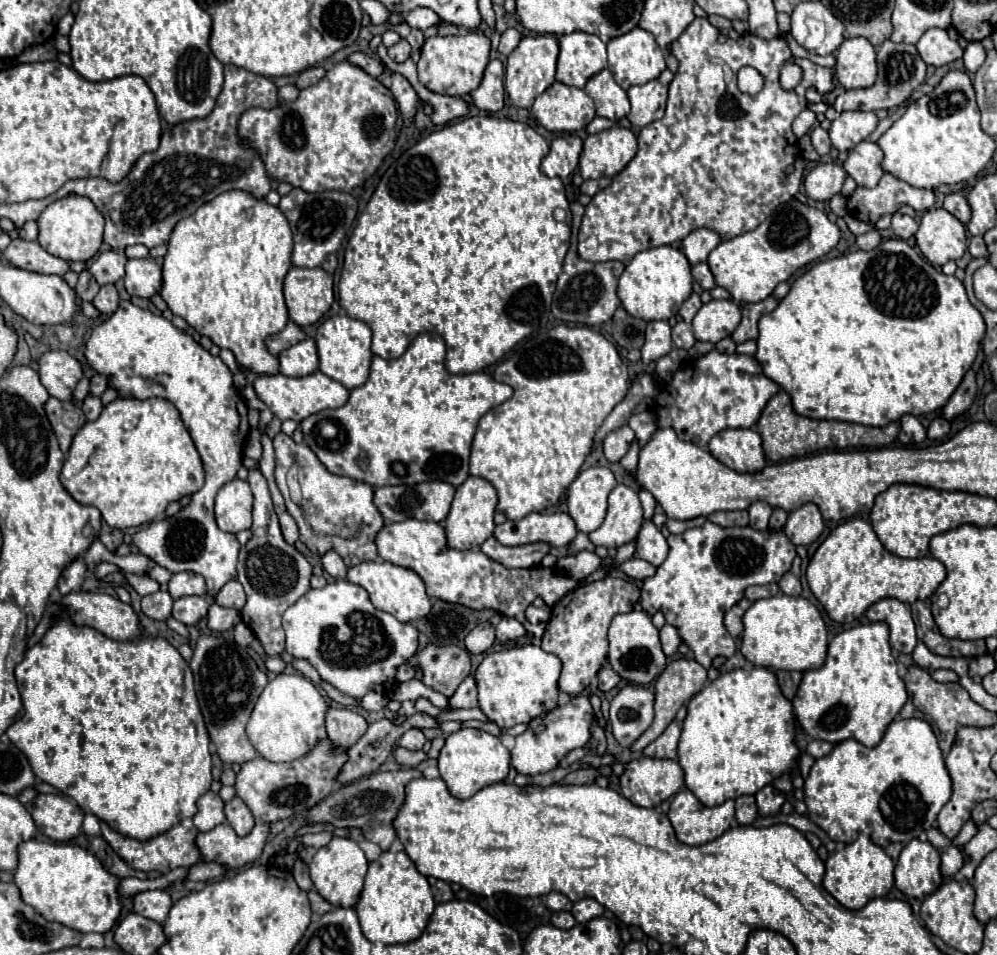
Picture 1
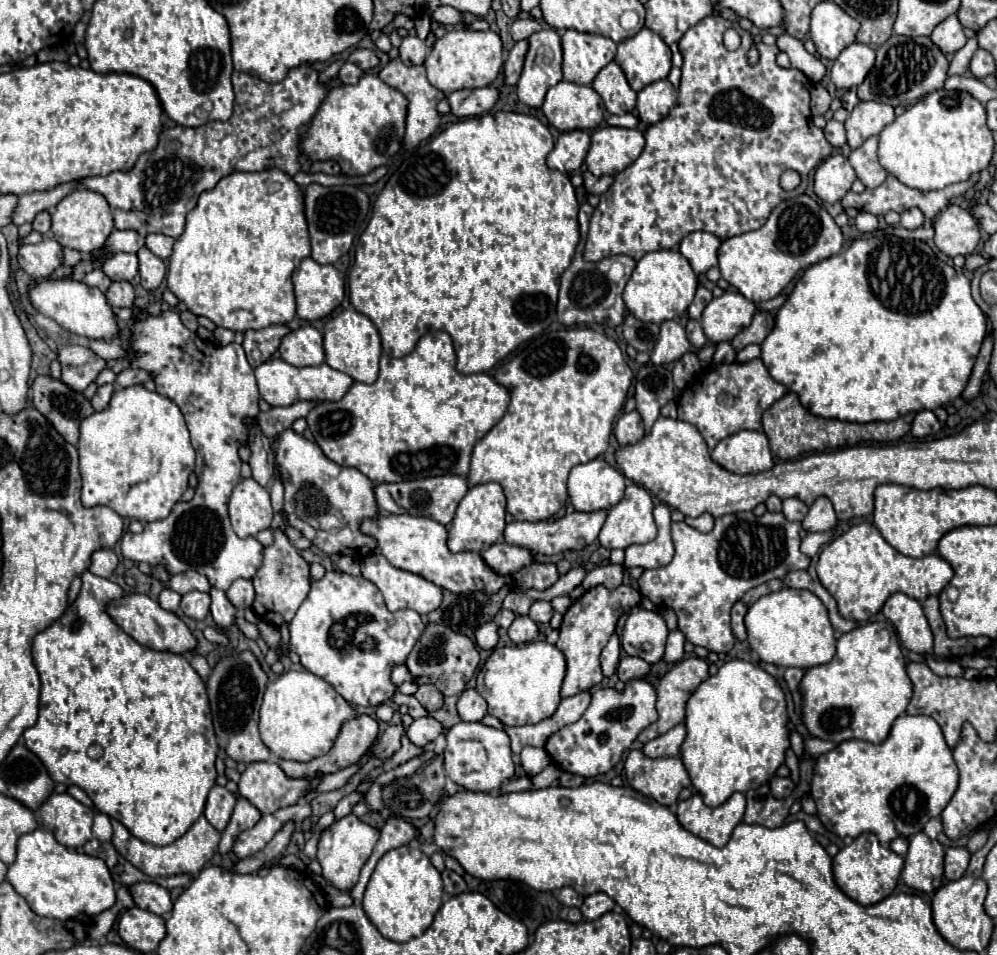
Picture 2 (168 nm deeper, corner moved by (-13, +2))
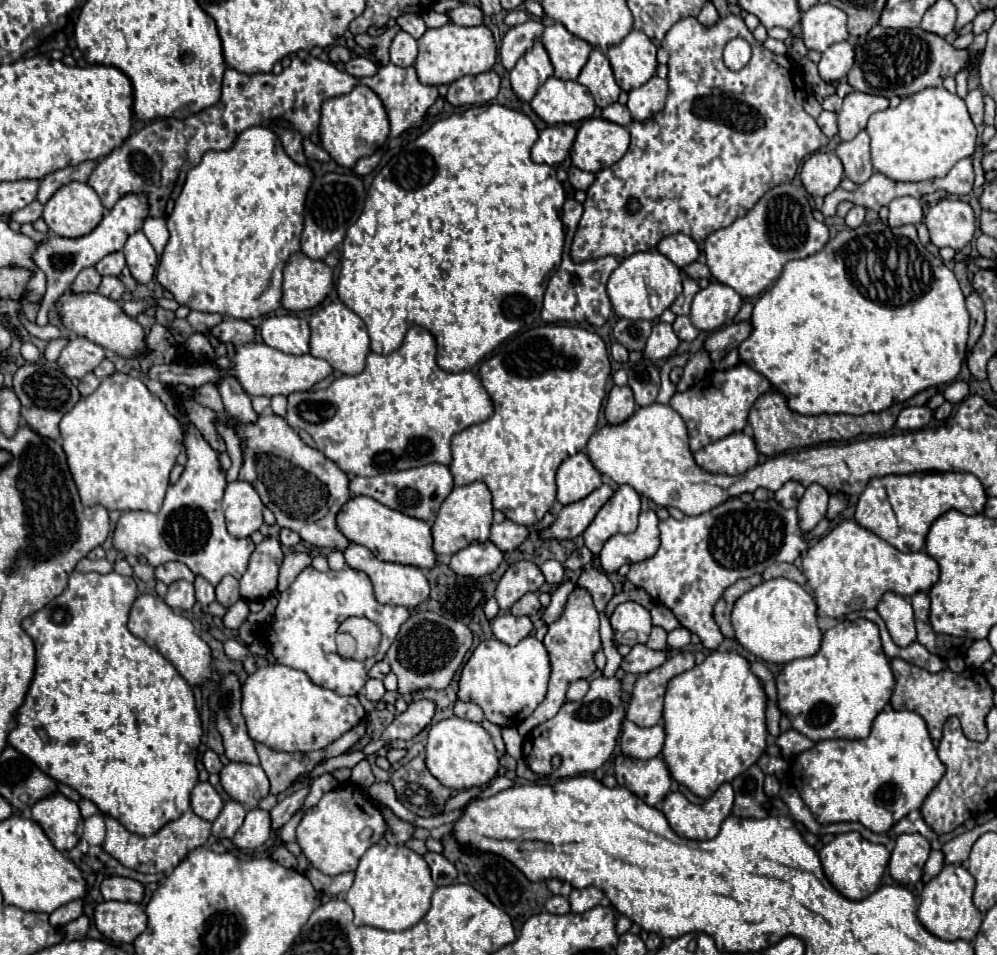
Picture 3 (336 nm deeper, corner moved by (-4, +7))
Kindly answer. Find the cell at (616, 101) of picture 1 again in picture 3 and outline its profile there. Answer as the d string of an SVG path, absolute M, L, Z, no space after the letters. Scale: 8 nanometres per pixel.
M597 48L591 52L591 58L589 58L587 66L583 66L577 82L583 84L585 88L589 88L589 92L593 94L595 104L599 108L615 104L619 94L621 94L621 88L615 82L615 76L613 76L609 60Z

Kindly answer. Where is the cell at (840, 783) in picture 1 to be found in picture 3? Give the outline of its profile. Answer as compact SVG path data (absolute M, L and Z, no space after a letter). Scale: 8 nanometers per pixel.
M883 710L875 720L869 738L865 740L823 740L801 752L793 760L793 782L813 818L827 826L833 822L859 822L871 832L885 834L909 812L919 810L929 792L945 774L945 764L939 760L925 720L911 710Z

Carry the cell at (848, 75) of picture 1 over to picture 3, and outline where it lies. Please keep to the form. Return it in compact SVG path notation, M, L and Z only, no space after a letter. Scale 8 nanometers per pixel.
M845 40L829 46L823 52L823 58L817 66L819 66L819 76L825 82L839 82L843 76L847 76L853 64L855 64L855 46L849 40Z

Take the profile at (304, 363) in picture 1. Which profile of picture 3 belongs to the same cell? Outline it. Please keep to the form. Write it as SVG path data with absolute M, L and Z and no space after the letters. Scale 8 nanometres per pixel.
M271 316L261 324L263 342L285 354L309 352L309 324L299 316Z

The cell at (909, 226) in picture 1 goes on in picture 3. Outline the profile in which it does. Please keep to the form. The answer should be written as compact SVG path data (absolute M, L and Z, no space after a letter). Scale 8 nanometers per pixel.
M911 196L895 198L889 204L889 226L905 226L919 224L923 220L923 206L919 200Z

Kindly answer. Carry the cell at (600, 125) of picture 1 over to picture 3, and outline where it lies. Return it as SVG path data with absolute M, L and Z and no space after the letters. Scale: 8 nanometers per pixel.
M619 102L603 108L603 118L609 120L609 122L615 122L615 124L621 124L621 126L629 126L633 122L629 108L621 106Z

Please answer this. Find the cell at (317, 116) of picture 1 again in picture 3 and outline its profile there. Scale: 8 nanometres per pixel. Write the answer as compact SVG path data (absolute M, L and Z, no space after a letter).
M357 84L349 94L327 98L321 108L319 138L329 156L343 168L353 168L357 160L373 156L389 136L389 118L381 98L365 84Z

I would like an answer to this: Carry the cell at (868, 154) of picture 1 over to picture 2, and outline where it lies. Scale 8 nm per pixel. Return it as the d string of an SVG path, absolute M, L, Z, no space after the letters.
M870 137L862 147L858 149L852 149L848 161L852 163L858 179L868 187L868 189L874 189L878 185L884 183L884 179L888 177L888 173L882 169L882 165L878 163L878 155L876 155L876 149L878 149L878 137Z

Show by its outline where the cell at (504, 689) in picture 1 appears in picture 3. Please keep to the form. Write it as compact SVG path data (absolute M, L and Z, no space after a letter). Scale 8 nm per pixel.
M535 636L523 638L517 646L507 646L499 640L481 642L459 680L459 698L481 706L487 720L497 726L519 726L545 700L547 682L551 674L549 654Z

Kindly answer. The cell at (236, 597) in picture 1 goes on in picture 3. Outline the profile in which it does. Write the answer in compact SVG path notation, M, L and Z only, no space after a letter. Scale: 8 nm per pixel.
M225 576L225 578L215 586L215 594L217 594L217 602L221 602L225 608L229 608L229 606L235 604L237 600L241 600L239 580L233 578L233 576Z

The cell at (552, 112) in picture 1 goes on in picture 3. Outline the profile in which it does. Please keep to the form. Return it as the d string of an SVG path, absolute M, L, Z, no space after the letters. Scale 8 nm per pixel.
M551 76L531 100L531 108L547 124L577 124L593 116L595 102L591 92L579 82Z

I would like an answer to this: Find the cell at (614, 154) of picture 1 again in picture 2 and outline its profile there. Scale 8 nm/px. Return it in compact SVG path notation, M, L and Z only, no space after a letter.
M600 127L592 133L586 167L592 175L616 175L632 165L644 149L644 135L640 129Z

